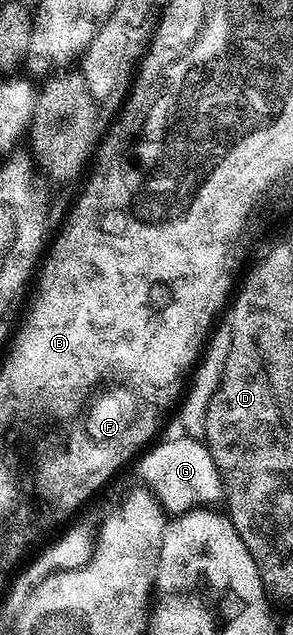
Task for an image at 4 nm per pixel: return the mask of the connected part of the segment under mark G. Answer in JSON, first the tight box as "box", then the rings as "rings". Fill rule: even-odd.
{"box":[137,436,223,516],"rings":[[[185,436],[177,437],[170,438],[159,446],[151,445],[137,459],[139,472],[148,482],[146,484],[154,496],[161,502],[163,510],[170,516],[205,507],[213,503],[210,502],[213,498],[223,497],[222,481],[205,441]]]}

